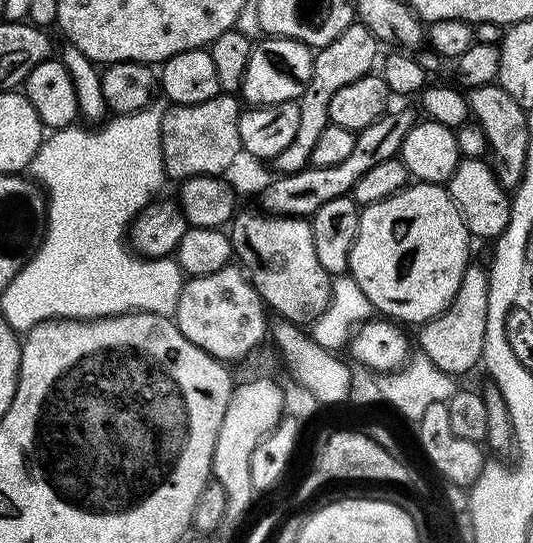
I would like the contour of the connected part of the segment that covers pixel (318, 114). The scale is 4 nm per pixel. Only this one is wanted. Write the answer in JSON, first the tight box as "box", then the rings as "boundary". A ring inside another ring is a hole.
{"box":[274,19,378,174],"boundary":[[[356,19],[346,27],[346,31],[342,31],[342,35],[338,35],[338,39],[334,39],[313,56],[310,83],[298,102],[300,106],[298,131],[294,134],[292,142],[286,146],[286,151],[282,151],[274,158],[274,165],[280,168],[281,174],[293,173],[309,164],[312,144],[330,123],[328,111],[331,97],[341,87],[346,87],[346,83],[354,83],[354,79],[362,79],[377,68],[376,47],[378,40],[375,35],[371,33],[369,27]]]}

